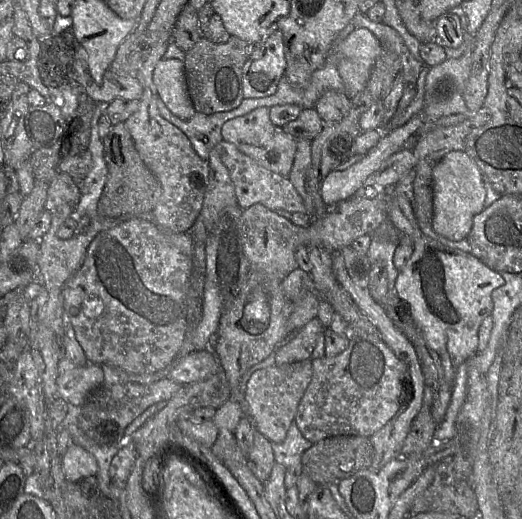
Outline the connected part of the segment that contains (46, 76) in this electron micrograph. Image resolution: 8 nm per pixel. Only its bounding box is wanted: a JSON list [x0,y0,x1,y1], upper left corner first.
[37,25,88,98]

